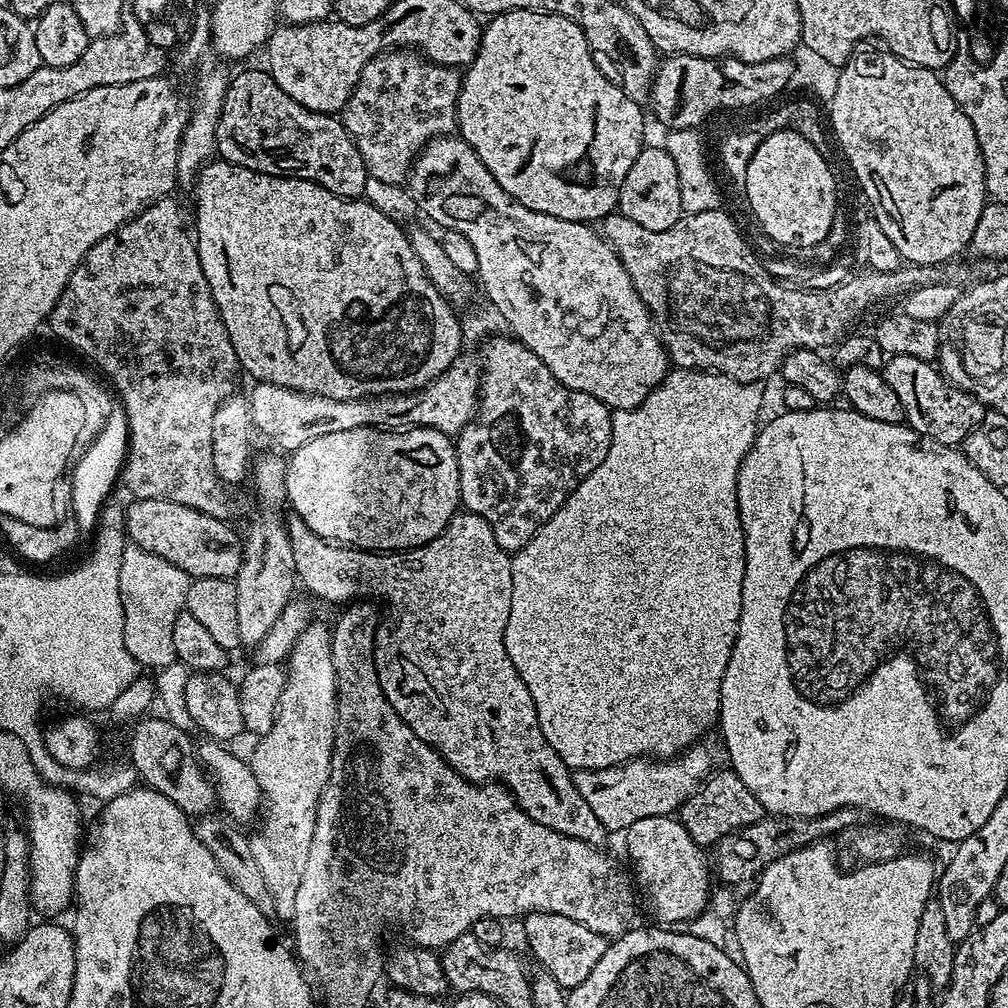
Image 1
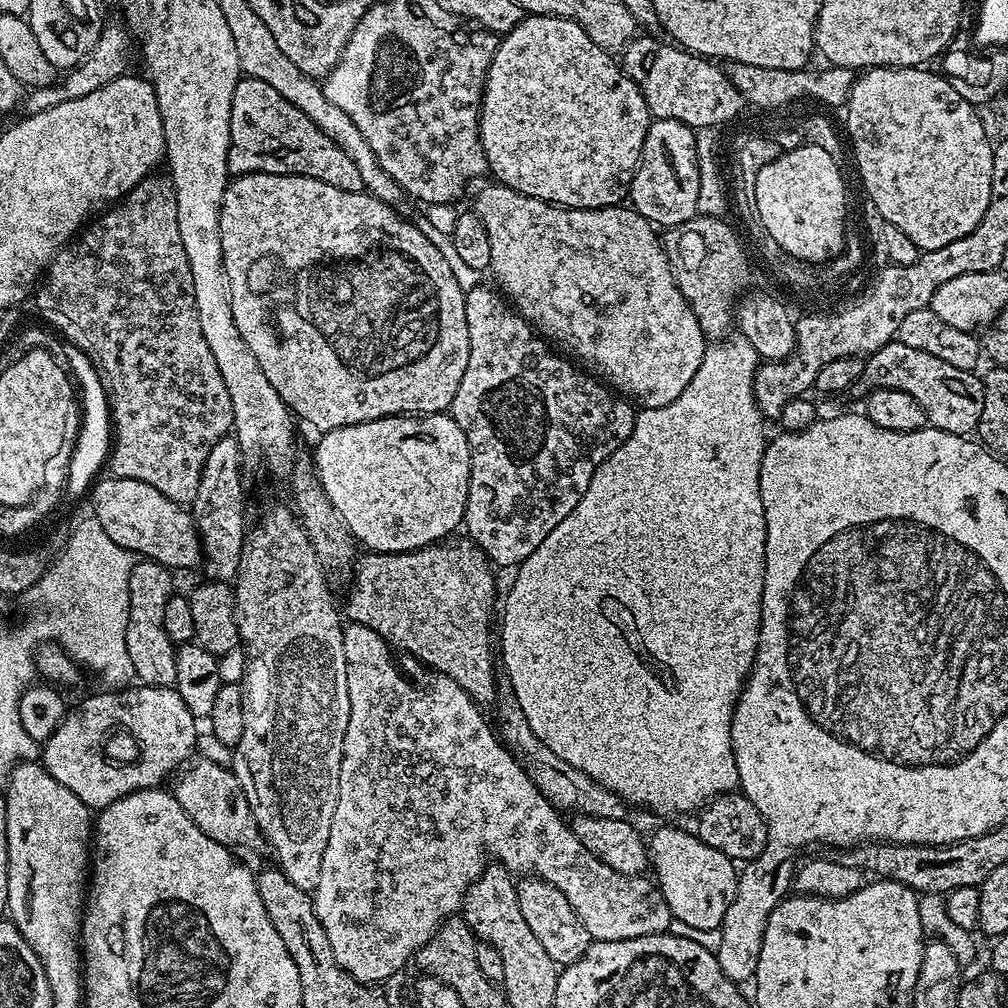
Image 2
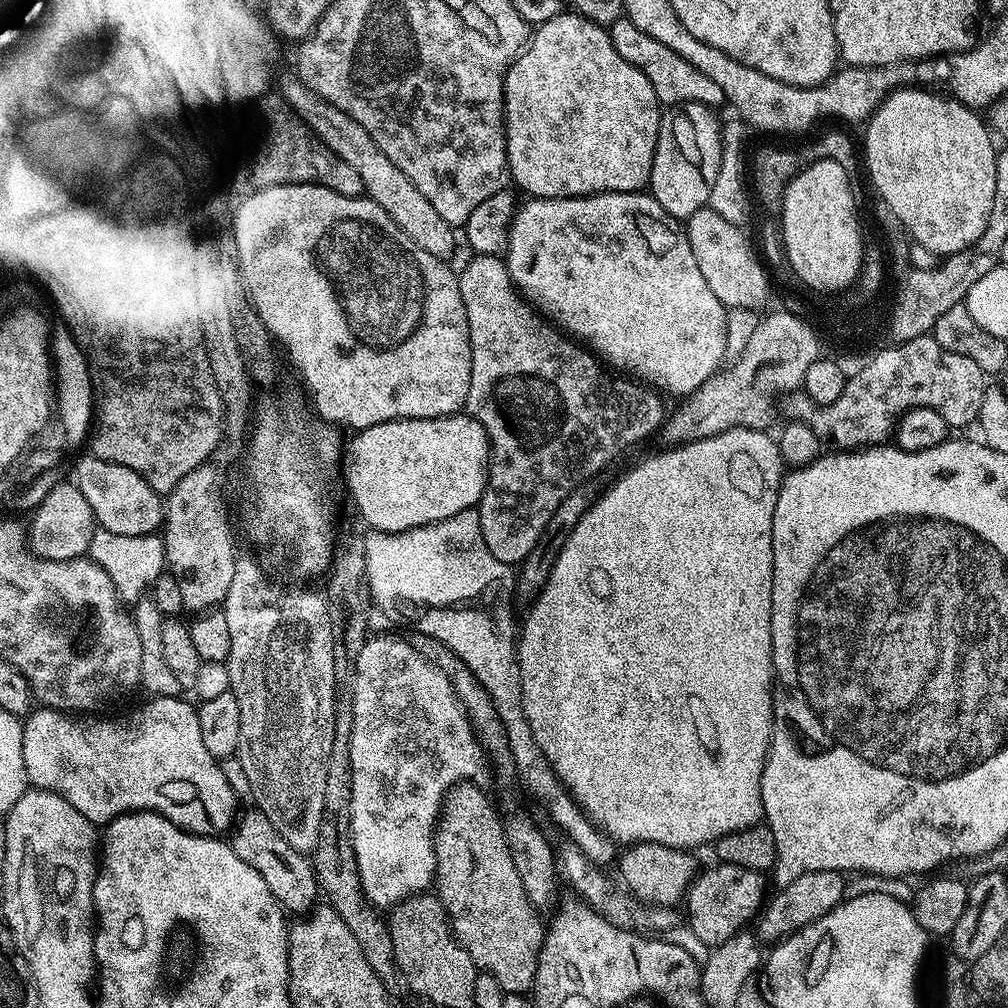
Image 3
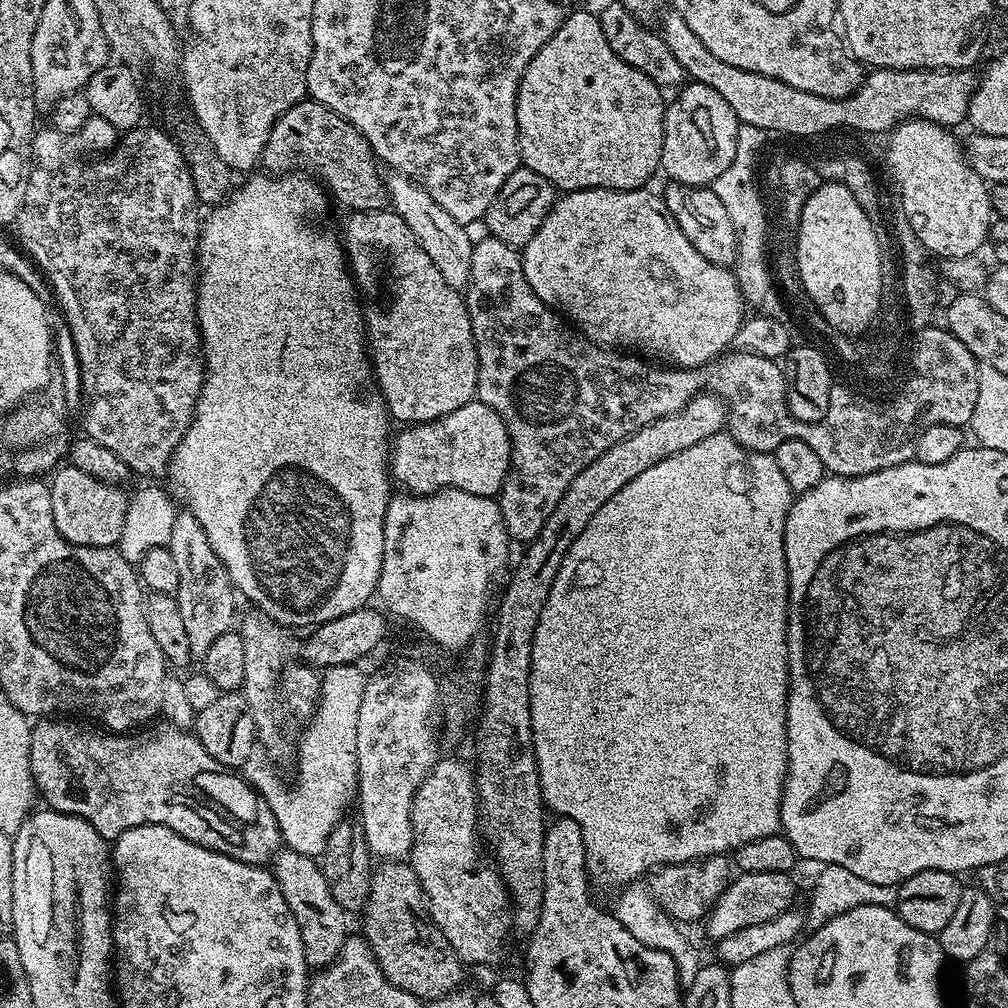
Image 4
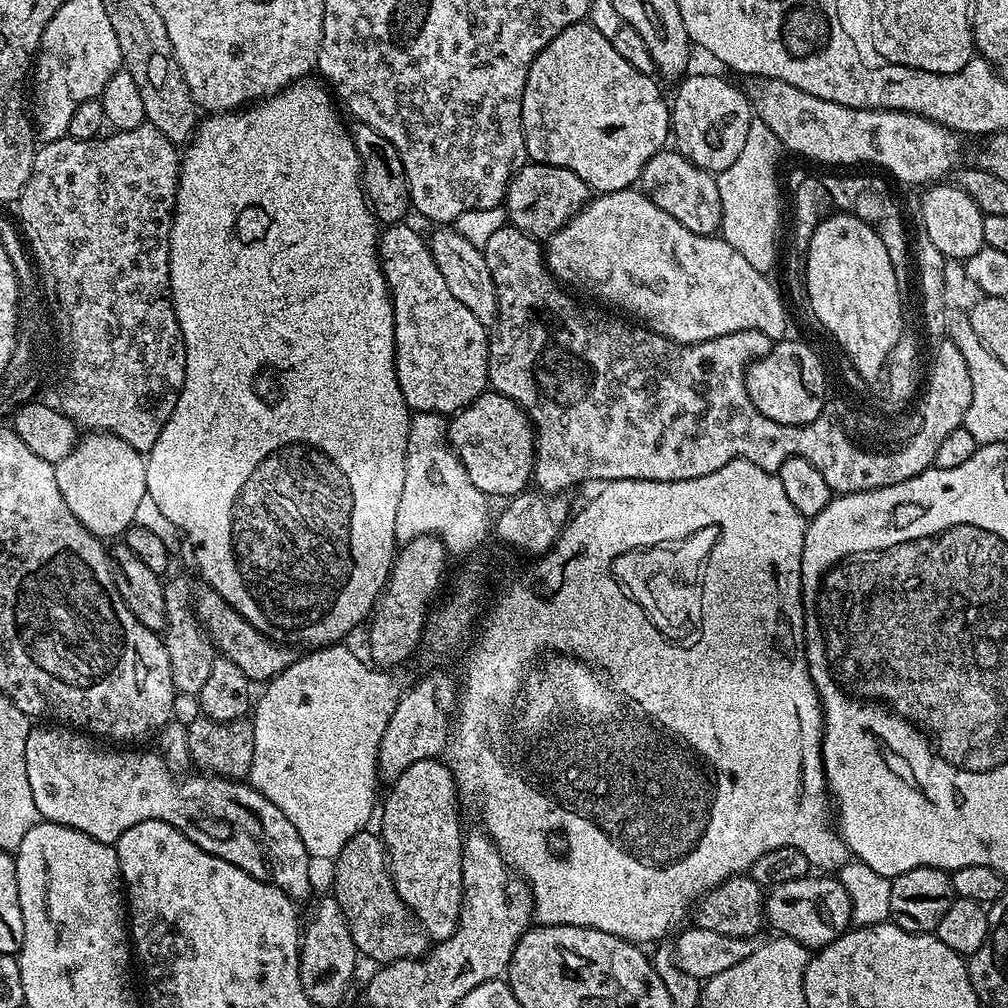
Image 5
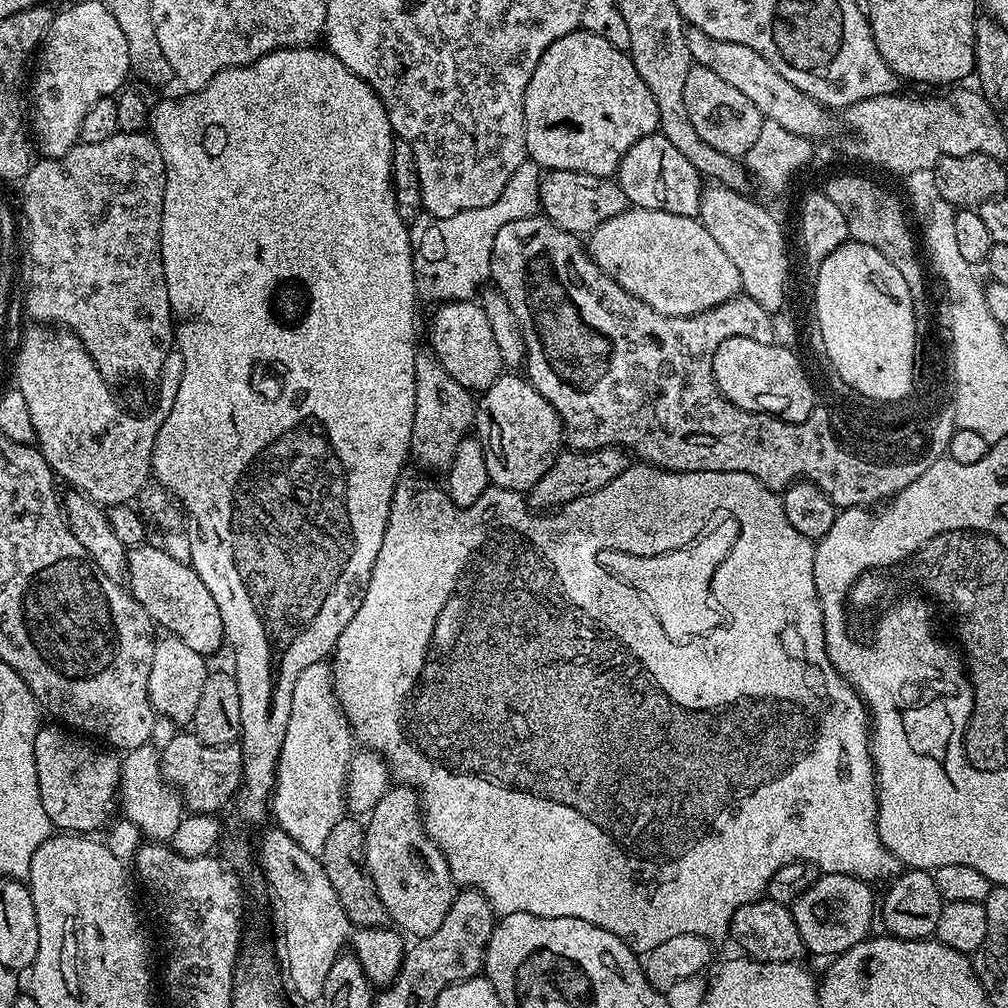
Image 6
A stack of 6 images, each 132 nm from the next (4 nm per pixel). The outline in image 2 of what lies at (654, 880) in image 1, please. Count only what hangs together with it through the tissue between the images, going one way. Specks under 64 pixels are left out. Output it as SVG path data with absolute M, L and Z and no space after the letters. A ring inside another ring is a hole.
M660 828L656 833L653 834L652 840L647 841L646 851L650 857L650 868L651 871L656 871L654 875L655 883L658 885L660 892L666 898L666 902L670 906L672 911L673 921L685 924L688 930L714 930L720 927L720 923L726 918L726 910L730 910L730 902L736 900L736 882L738 879L738 868L732 859L726 854L722 854L722 850L714 850L714 846L706 846L706 842L702 842L700 837L693 834L691 831L683 832L680 828Z

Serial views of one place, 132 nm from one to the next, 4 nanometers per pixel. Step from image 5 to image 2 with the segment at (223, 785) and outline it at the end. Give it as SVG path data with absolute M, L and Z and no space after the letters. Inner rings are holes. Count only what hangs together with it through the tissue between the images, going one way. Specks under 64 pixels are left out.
M132 686L127 690L103 691L86 697L73 712L72 709L65 711L64 721L42 744L42 763L46 771L89 810L110 806L118 802L120 796L129 796L141 788L161 787L163 780L167 781L193 755L198 735L197 717L190 714L175 687Z

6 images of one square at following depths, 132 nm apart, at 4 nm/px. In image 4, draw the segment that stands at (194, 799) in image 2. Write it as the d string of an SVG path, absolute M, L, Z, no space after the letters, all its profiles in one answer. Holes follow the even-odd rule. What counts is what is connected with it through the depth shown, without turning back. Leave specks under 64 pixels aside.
M285 847L277 852L271 861L270 871L282 890L282 898L286 898L290 906L290 914L294 914L298 922L302 950L309 969L319 970L334 962L349 935L349 917L344 908L338 906L338 902L334 902L334 894L330 894L330 886L324 877L323 867L313 857L298 854L292 848Z

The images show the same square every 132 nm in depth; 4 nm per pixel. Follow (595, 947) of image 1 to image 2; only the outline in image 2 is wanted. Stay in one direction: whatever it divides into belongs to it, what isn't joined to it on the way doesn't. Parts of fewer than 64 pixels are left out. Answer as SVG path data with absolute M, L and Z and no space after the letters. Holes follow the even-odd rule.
M528 874L517 883L516 893L522 918L526 918L534 938L538 938L538 942L544 947L546 954L550 954L555 964L567 966L578 962L578 958L586 954L589 944L593 941L592 935L588 933L586 926L582 926L574 906L566 902L566 894L562 894L562 890L538 876Z

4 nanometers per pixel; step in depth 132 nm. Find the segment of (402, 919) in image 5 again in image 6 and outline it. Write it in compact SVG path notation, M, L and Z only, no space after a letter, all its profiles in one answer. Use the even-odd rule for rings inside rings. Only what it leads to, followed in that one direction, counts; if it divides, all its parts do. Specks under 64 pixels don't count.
M342 819L334 830L330 830L318 859L326 870L326 878L330 878L330 886L334 886L334 894L338 894L338 902L342 902L342 910L346 910L346 918L350 918L350 922L358 928L378 928L385 923L386 913L382 898L378 898L378 890L374 890L374 882L364 867L365 825L356 820L359 819Z

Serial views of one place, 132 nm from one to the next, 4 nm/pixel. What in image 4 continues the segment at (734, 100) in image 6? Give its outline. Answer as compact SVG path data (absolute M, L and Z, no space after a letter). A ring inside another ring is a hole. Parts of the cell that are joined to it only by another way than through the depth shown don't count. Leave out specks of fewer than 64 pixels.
M688 82L676 94L664 110L660 168L669 176L669 181L695 188L711 186L718 174L734 162L741 123L722 94L718 94L718 90L710 90L710 86Z

